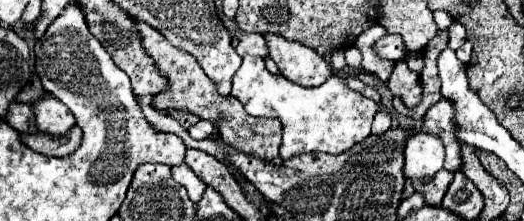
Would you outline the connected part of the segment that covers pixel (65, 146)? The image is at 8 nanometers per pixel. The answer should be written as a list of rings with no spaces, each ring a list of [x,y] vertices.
[[[74,126],[64,136],[50,136],[50,134],[42,134],[42,132],[22,134],[22,142],[40,154],[64,158],[64,156],[70,156],[78,150],[78,146],[82,142],[82,130],[78,126]]]

